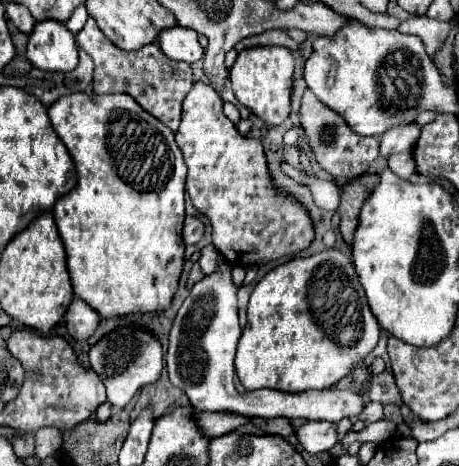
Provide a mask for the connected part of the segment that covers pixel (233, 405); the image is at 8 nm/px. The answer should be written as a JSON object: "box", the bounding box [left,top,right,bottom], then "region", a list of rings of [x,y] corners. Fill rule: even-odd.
{"box":[166,264,366,422],"region":[[[222,264],[218,272],[204,276],[184,300],[170,330],[170,344],[166,354],[166,368],[170,382],[182,388],[190,404],[204,412],[240,412],[244,416],[260,418],[304,418],[338,422],[342,418],[358,418],[366,400],[356,390],[328,388],[322,392],[300,392],[298,396],[272,389],[240,393],[234,388],[234,356],[242,328],[238,322],[236,304],[238,286],[232,282],[232,268]]]}

